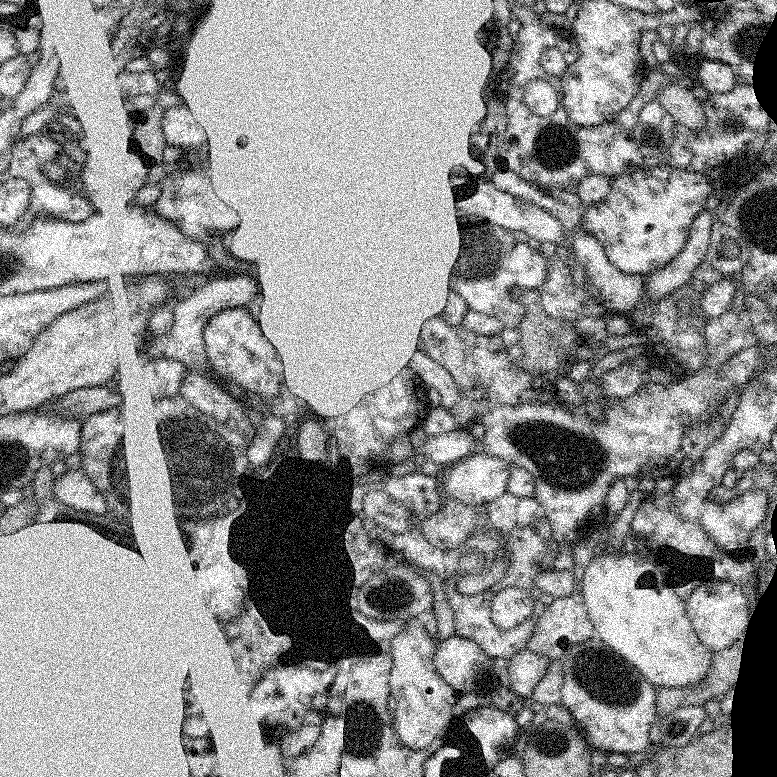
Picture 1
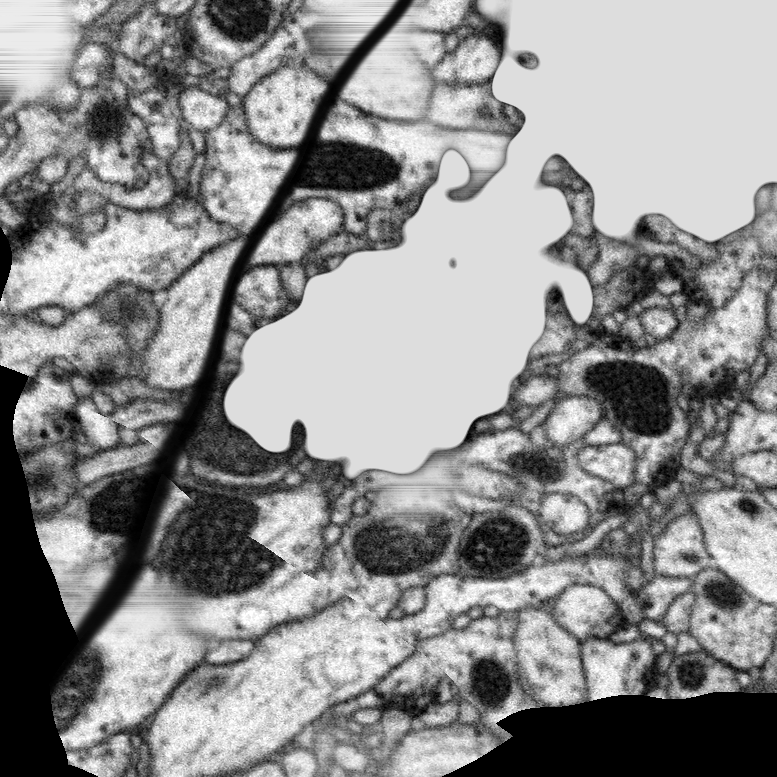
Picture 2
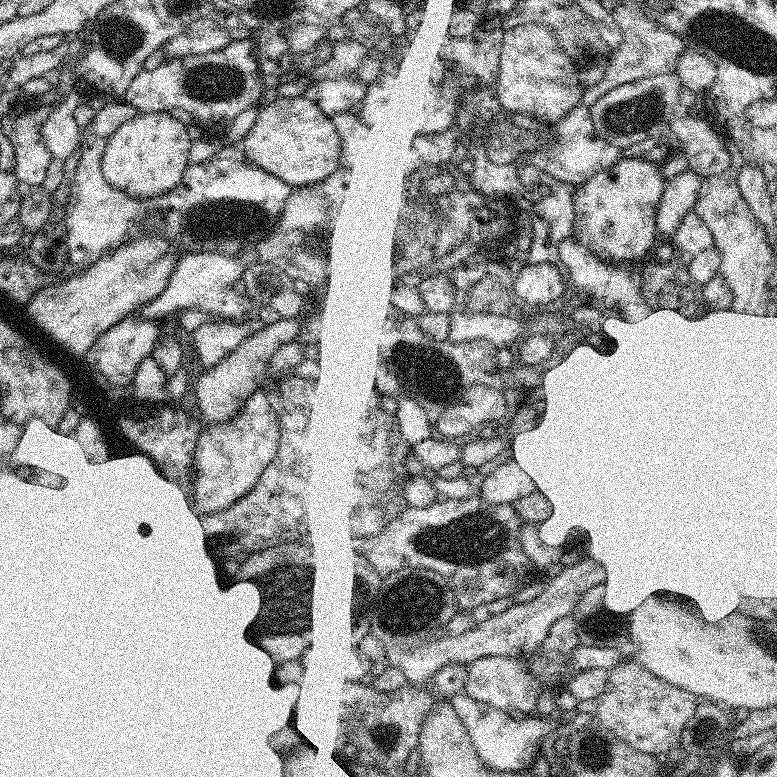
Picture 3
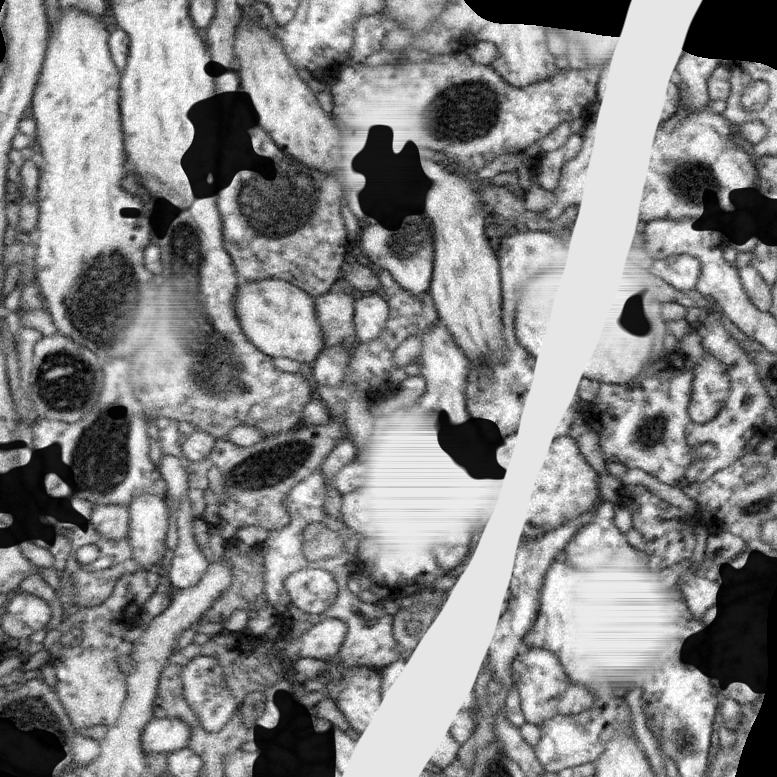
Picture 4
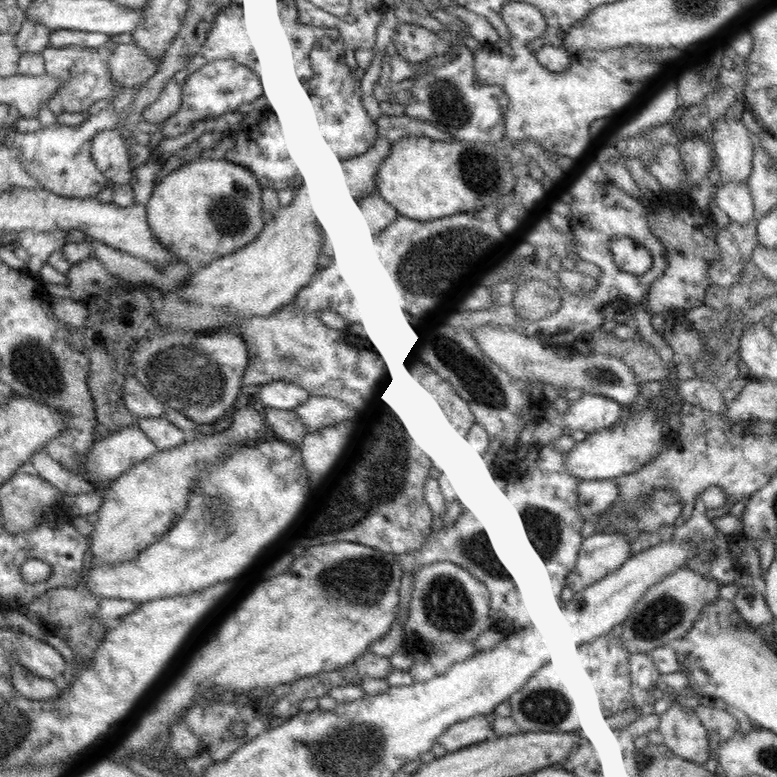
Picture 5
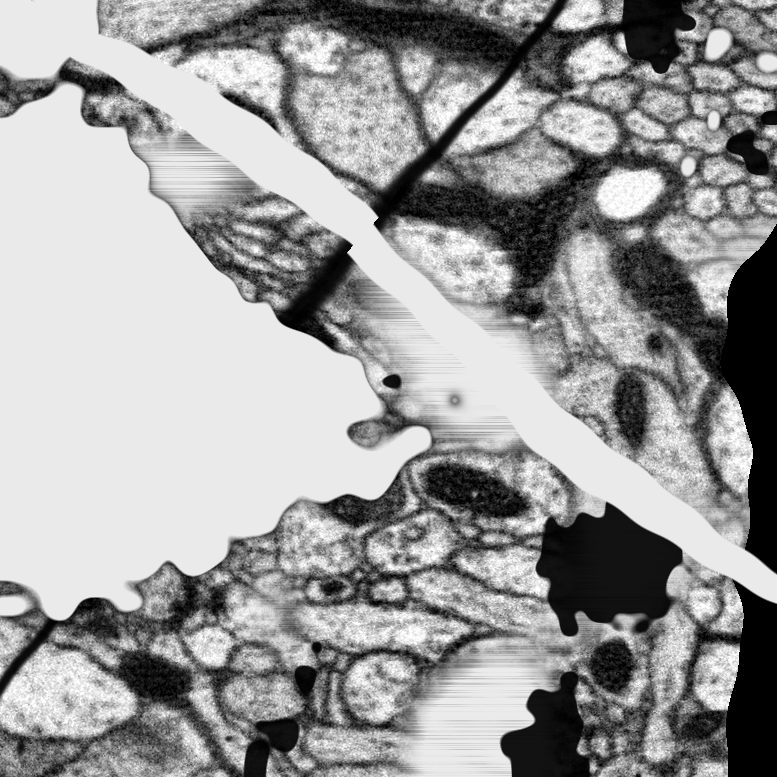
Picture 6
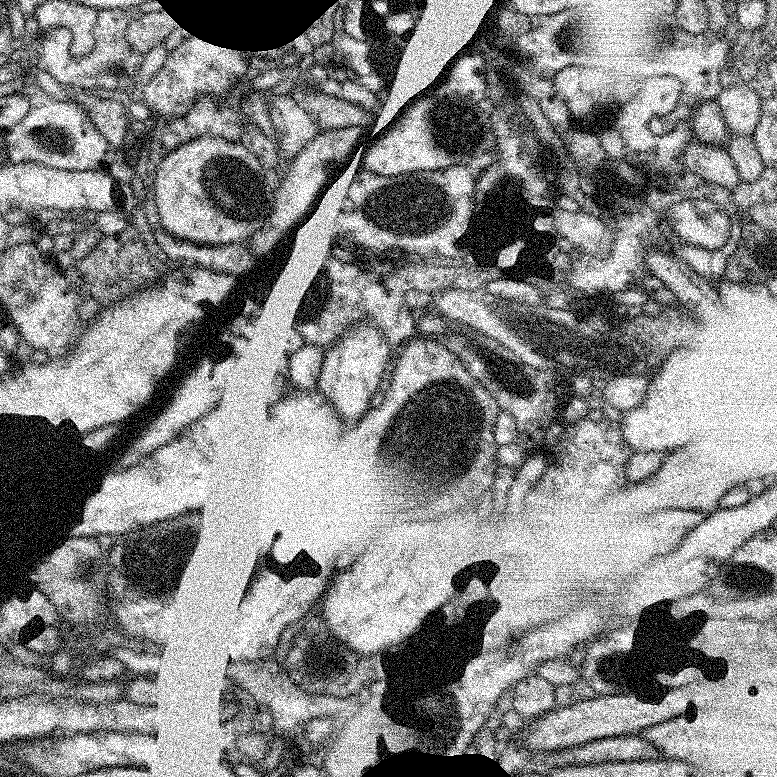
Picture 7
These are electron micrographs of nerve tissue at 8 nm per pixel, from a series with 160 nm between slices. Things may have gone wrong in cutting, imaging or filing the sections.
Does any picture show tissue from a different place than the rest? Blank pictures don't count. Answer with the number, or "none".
6

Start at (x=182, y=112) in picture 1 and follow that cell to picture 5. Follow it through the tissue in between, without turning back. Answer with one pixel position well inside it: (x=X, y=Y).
(x=107, y=148)

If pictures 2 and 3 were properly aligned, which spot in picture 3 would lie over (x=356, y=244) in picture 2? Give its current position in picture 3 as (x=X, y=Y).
(x=242, y=302)

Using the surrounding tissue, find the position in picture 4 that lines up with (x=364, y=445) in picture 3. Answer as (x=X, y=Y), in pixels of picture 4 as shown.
(x=237, y=391)

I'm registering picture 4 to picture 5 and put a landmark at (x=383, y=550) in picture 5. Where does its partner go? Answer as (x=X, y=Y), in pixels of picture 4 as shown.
(x=133, y=351)

